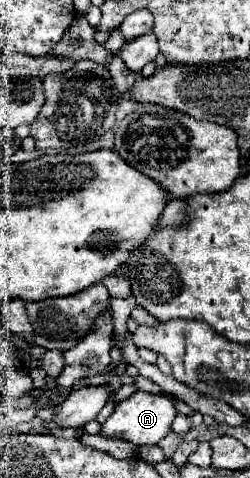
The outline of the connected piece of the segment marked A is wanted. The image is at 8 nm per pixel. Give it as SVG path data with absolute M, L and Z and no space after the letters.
M136 391L128 399L120 401L114 413L102 423L102 435L106 437L122 437L134 445L156 445L160 439L168 435L172 429L172 421L176 419L178 399L172 393L146 393Z

